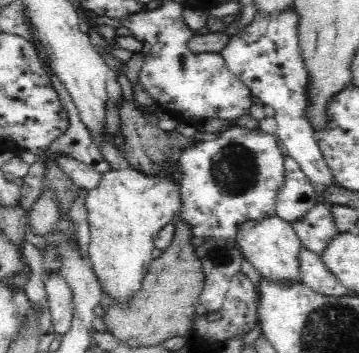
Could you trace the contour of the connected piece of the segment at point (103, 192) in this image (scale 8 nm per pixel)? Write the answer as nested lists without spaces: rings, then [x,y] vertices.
[[[179,163],[170,164],[172,173],[145,174],[131,166],[109,169],[85,197],[90,230],[88,256],[103,294],[126,303],[147,276],[159,231],[174,221],[182,207]]]

